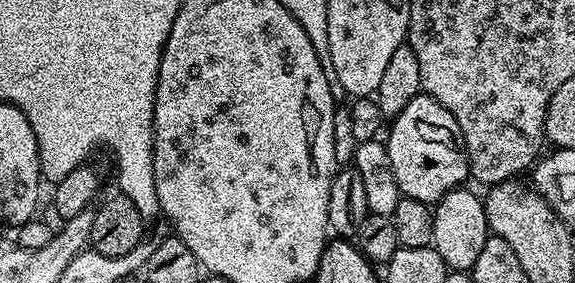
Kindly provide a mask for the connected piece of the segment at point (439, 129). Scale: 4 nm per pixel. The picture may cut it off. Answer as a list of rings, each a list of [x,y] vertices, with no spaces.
[[[414,98],[389,123],[384,141],[388,160],[392,160],[392,176],[396,176],[396,184],[405,197],[437,204],[449,190],[459,189],[465,183],[462,181],[470,178],[470,161],[466,159],[460,124],[435,98]]]

